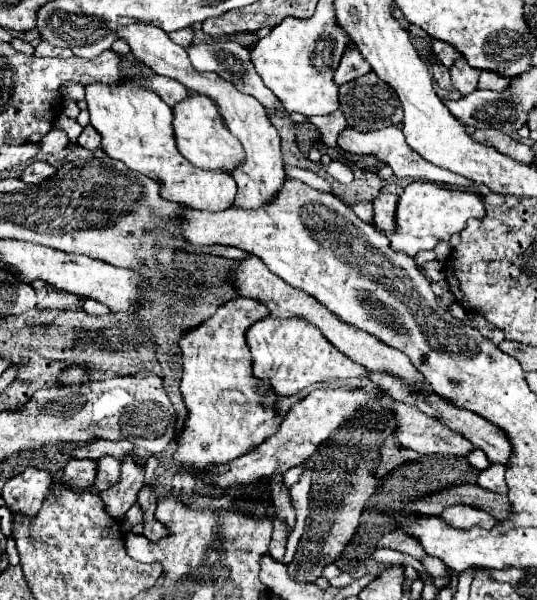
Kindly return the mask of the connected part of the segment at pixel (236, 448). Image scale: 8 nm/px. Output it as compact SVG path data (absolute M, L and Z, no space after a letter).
M232 298L222 304L214 316L202 326L182 336L184 374L180 382L182 398L188 408L188 420L178 440L174 458L180 466L210 466L210 462L228 462L264 442L278 430L278 416L272 406L260 406L254 394L251 352L246 343L246 330L270 316L270 310L260 300Z

